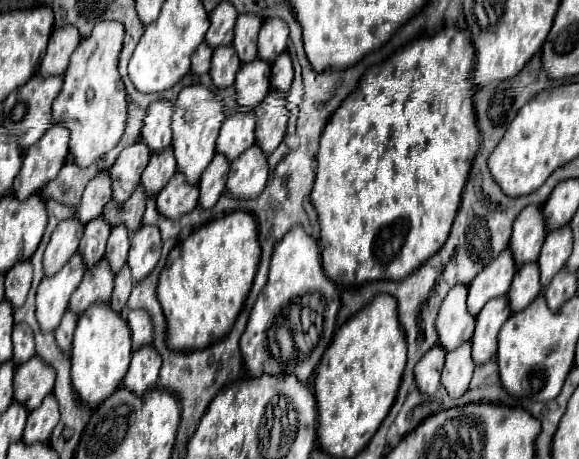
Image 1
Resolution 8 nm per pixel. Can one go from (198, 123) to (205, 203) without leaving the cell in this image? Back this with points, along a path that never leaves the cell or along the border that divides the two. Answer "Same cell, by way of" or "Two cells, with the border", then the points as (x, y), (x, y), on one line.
Two cells, with the border (199, 184), (202, 173), (205, 171), (205, 168), (210, 164), (210, 161), (212, 161), (214, 155), (217, 152)

